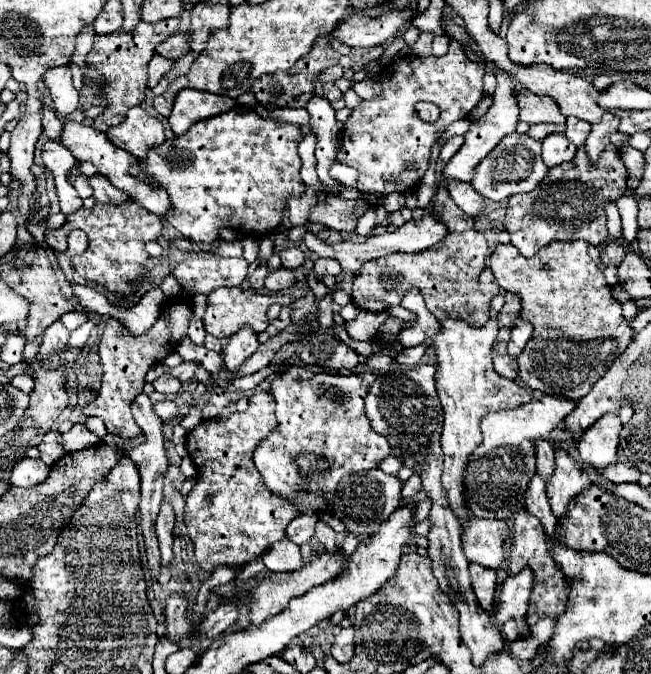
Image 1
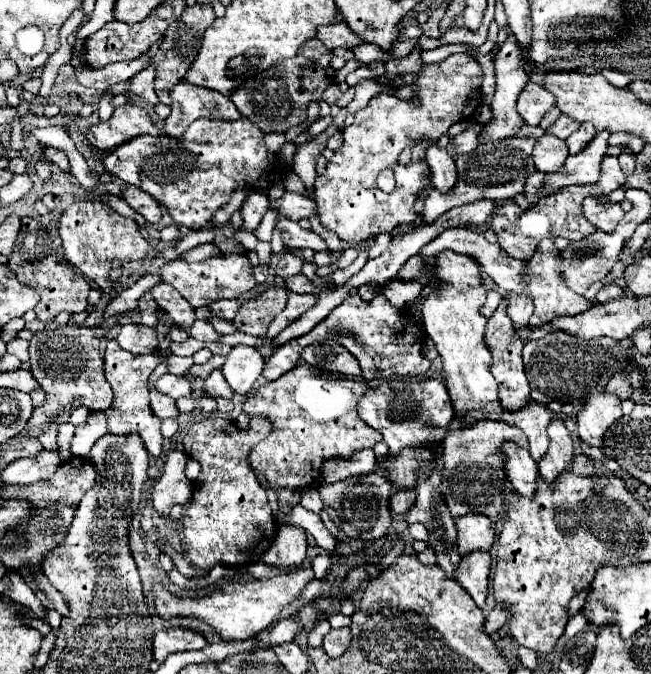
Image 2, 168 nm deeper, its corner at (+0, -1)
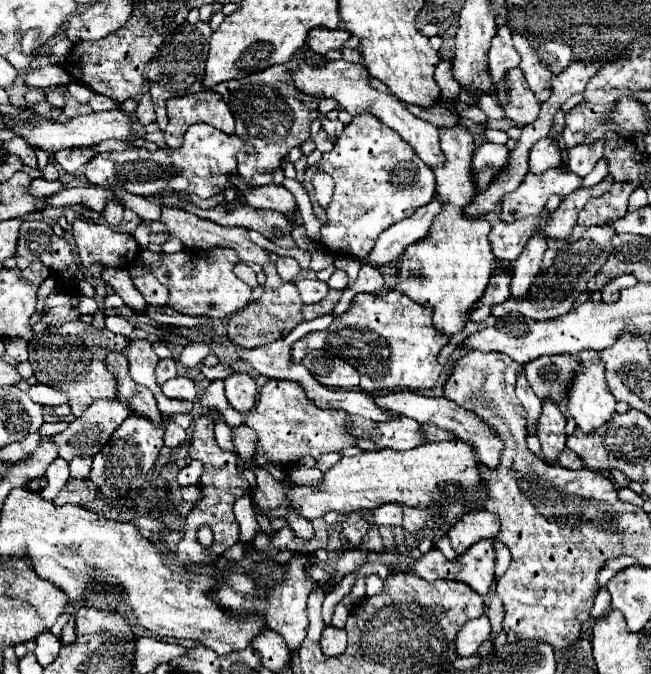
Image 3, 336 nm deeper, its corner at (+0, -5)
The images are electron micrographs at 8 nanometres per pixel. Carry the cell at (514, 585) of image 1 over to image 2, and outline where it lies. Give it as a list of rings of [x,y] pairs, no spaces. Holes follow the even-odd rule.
[[[496,605],[496,609],[484,621],[484,633],[492,635],[498,629],[502,629],[504,625],[506,625],[506,609],[502,609],[502,605]]]

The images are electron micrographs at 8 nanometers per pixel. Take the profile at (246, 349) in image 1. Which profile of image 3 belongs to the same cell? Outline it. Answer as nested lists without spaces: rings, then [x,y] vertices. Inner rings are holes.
[[[232,373],[230,377],[226,377],[226,397],[230,401],[230,405],[244,413],[250,411],[256,403],[256,381],[252,375],[248,373]]]

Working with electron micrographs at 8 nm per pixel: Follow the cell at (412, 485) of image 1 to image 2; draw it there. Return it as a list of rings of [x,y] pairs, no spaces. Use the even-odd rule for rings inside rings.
[[[398,491],[390,497],[390,511],[404,515],[410,511],[410,507],[416,503],[416,493],[414,491]]]

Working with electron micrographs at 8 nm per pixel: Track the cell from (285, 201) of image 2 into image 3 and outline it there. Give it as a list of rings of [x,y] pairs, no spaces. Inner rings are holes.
[[[232,177],[230,183],[234,187],[238,187],[240,191],[244,191],[246,195],[246,203],[256,207],[256,209],[270,209],[270,211],[280,211],[280,213],[296,213],[298,205],[292,197],[290,191],[286,191],[280,185],[264,185],[264,187],[256,187],[256,189],[248,189],[246,183],[240,177]]]

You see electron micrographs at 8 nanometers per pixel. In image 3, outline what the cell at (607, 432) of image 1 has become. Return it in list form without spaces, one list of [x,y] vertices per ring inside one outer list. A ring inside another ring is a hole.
[[[596,351],[578,353],[582,361],[582,373],[574,379],[568,393],[568,411],[576,419],[578,427],[590,435],[596,427],[610,421],[614,415],[614,395],[606,389],[604,365]]]

